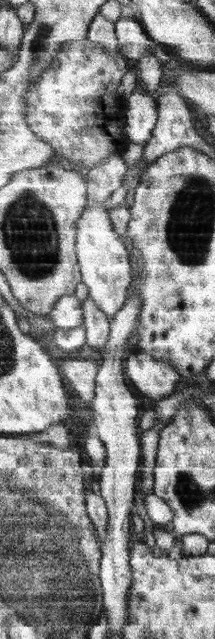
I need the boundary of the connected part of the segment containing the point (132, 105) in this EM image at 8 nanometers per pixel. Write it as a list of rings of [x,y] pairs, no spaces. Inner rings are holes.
[[[139,84],[126,100],[125,135],[129,141],[145,146],[158,123],[159,103]]]

